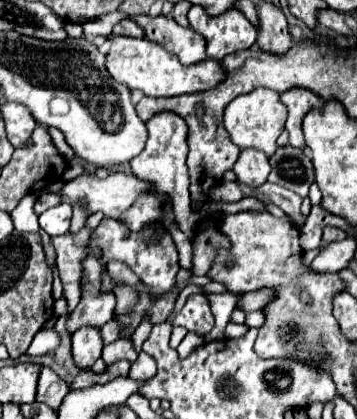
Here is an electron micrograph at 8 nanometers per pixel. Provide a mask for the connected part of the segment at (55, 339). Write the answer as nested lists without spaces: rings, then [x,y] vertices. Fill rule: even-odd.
[[[49,327],[49,329],[41,329],[33,343],[29,345],[27,349],[27,355],[47,355],[47,353],[53,353],[57,347],[59,347],[61,339],[59,339],[59,333],[55,331],[55,327]]]

